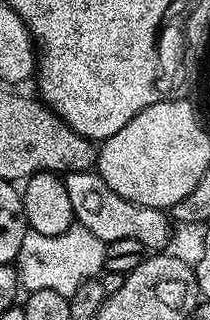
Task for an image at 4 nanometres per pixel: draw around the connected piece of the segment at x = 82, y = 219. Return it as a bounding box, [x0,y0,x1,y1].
[63,169,173,252]

